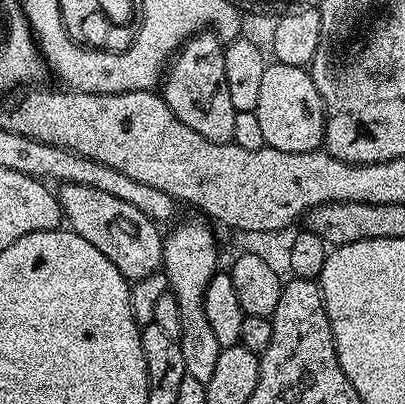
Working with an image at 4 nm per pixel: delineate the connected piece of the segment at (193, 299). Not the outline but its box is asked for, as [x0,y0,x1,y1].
[162,222,222,384]

